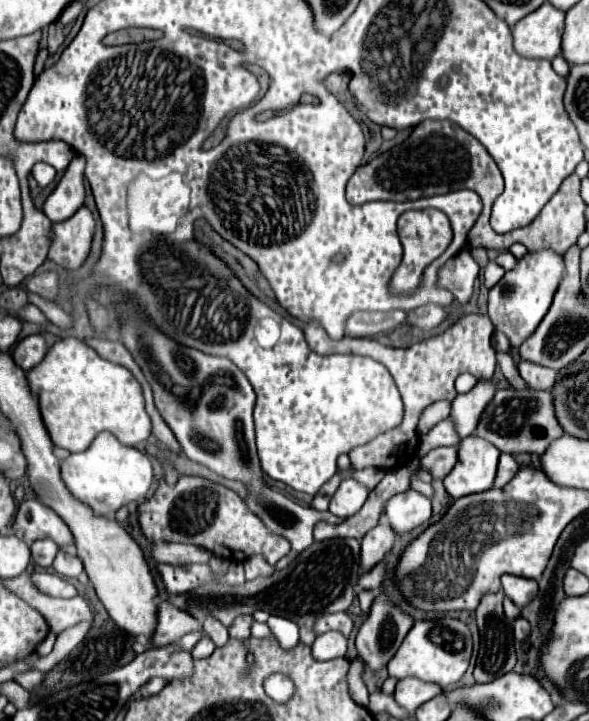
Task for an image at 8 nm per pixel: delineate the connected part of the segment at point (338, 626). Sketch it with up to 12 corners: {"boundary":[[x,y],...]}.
{"boundary":[[346,612],[324,616],[316,634],[336,630],[348,638],[352,618]]}

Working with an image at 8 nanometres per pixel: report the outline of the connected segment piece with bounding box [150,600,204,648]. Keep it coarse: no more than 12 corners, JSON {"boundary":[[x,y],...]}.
{"boundary":[[168,600],[158,606],[152,646],[170,646],[202,622]]}

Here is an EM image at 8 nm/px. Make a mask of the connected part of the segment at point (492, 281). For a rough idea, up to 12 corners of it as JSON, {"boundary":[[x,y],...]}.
{"boundary":[[488,262],[484,286],[492,288],[504,276],[504,268]]}

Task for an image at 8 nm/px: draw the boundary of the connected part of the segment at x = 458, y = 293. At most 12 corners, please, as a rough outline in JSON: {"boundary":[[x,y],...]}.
{"boundary":[[468,250],[438,270],[438,284],[460,304],[472,296],[478,264]]}

